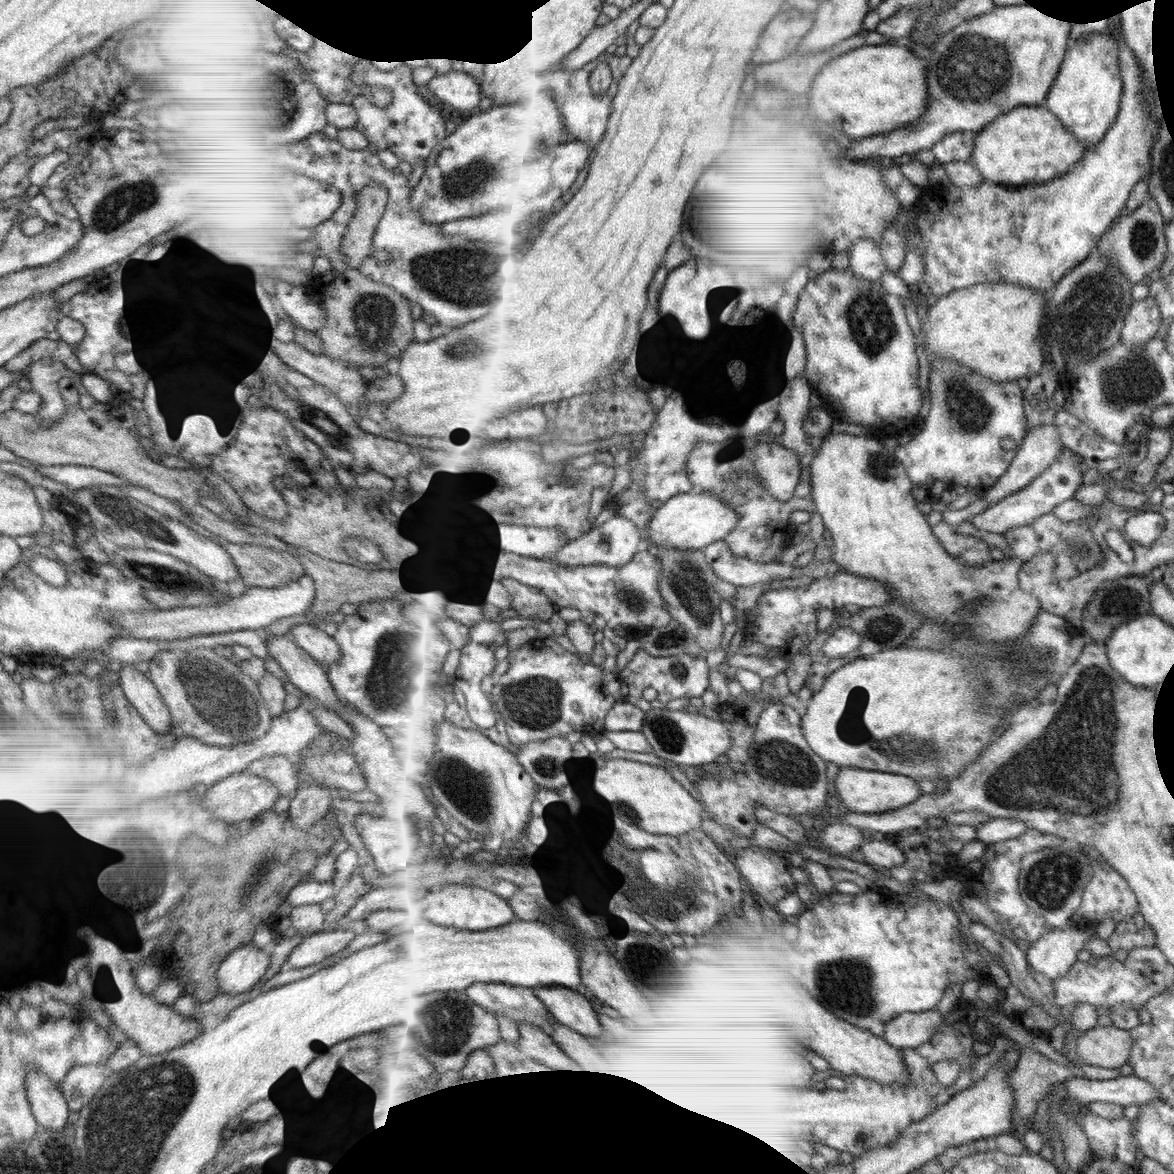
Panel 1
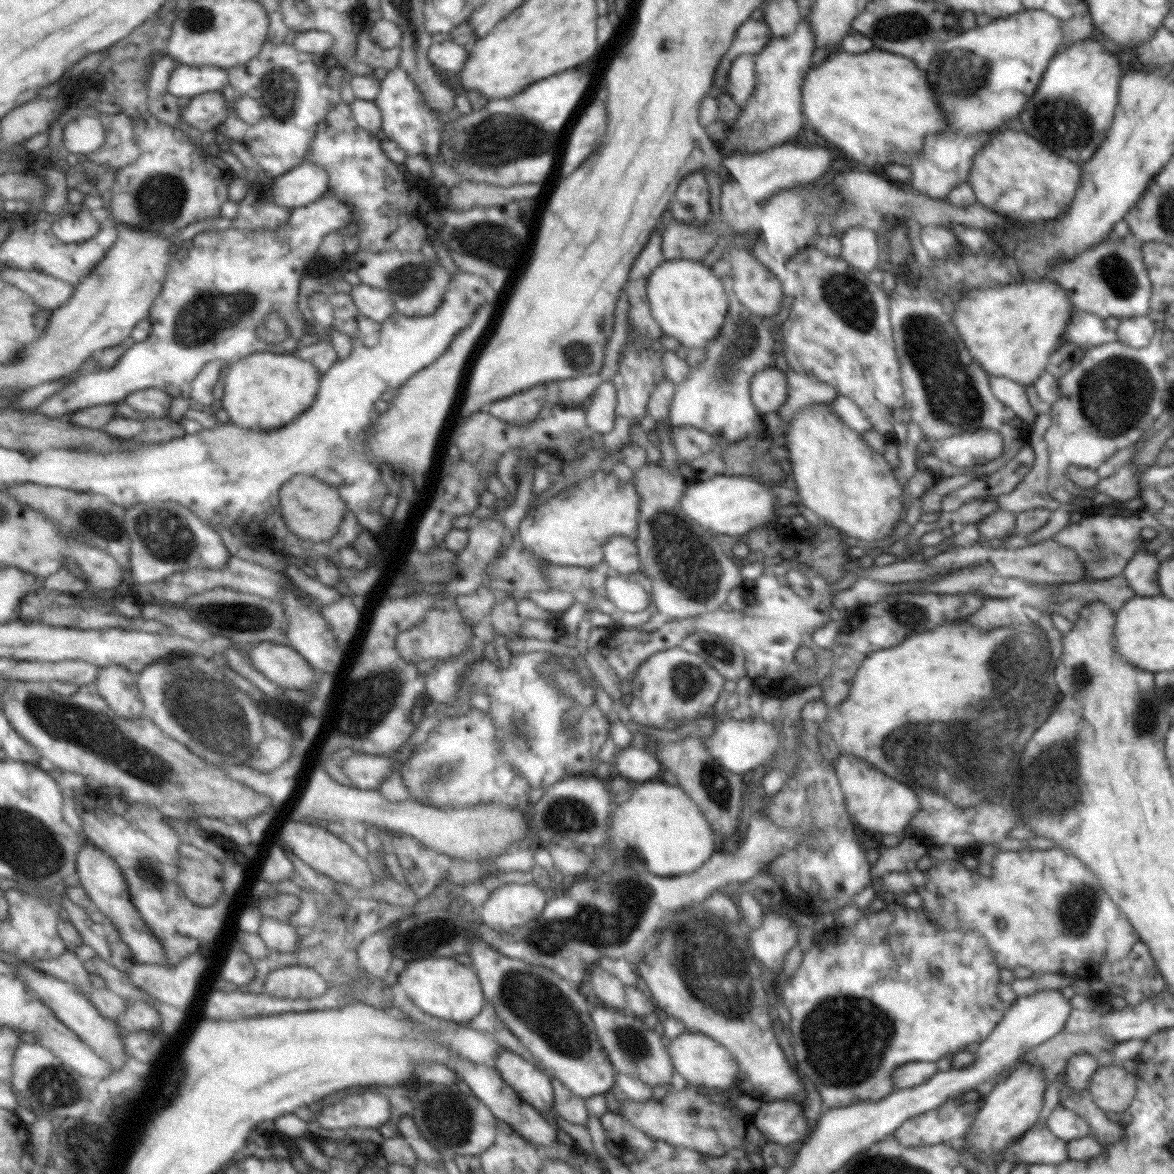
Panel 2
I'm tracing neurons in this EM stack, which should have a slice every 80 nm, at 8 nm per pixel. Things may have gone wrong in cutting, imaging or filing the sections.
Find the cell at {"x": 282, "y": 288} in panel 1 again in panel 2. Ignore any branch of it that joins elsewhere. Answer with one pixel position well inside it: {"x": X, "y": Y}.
{"x": 376, "y": 304}

